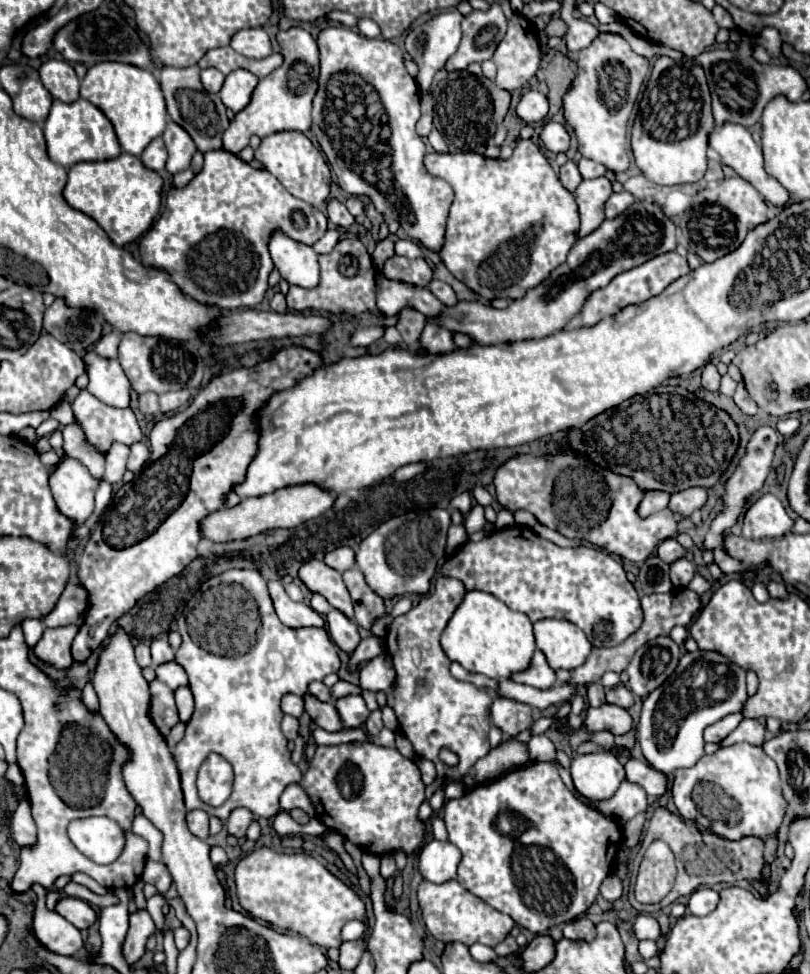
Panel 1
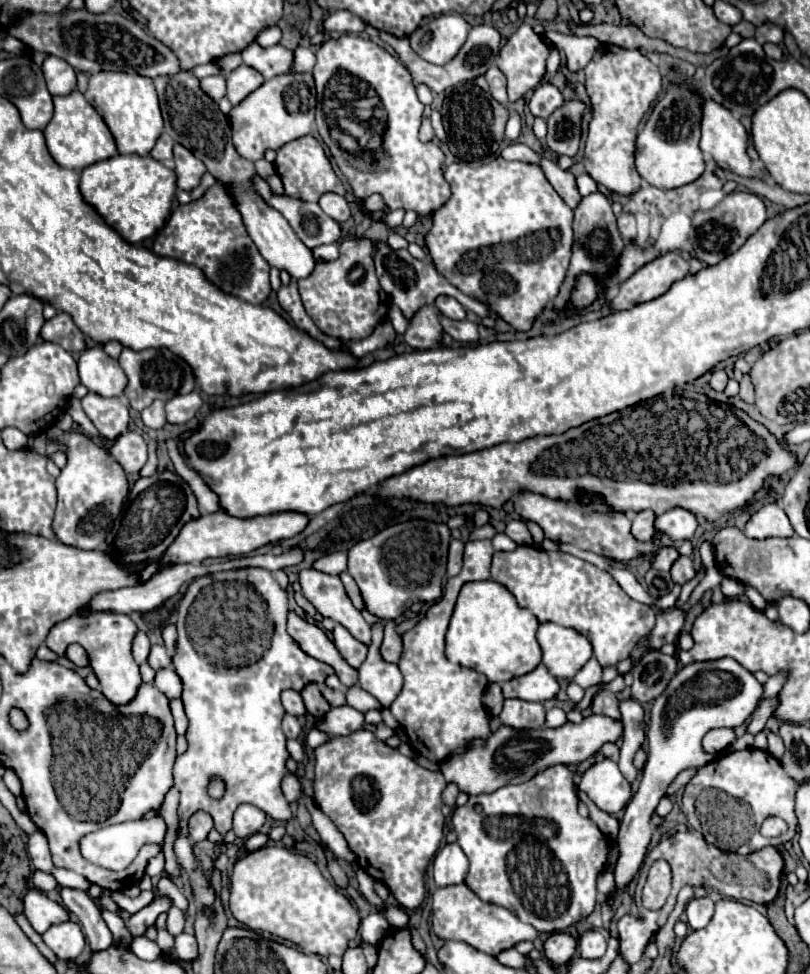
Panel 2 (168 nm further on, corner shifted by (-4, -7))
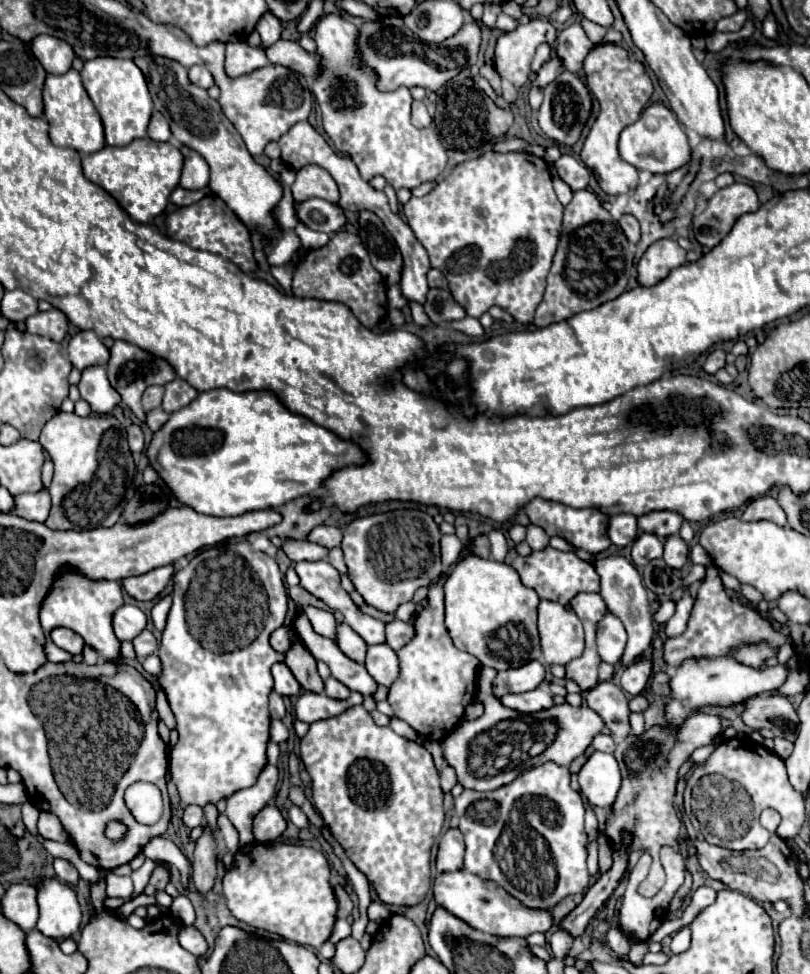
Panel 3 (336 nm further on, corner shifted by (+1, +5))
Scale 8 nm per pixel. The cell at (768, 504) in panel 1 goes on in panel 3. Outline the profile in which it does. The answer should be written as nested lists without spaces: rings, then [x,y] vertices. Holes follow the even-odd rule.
[[[761,496],[751,500],[743,512],[743,520],[769,520],[779,526],[787,524],[787,516],[773,496]]]

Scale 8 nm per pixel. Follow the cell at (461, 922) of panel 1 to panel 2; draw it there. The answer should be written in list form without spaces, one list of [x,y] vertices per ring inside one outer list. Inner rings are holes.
[[[466,884],[438,888],[432,894],[432,930],[442,940],[460,940],[490,956],[496,956],[522,940],[534,940],[538,936],[530,924],[518,920],[518,916],[510,910],[482,902]]]

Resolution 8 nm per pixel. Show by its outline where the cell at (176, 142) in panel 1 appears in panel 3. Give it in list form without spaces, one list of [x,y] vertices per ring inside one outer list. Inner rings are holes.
[[[181,148],[185,154],[185,164],[183,164],[183,174],[181,174],[181,188],[185,190],[201,190],[209,184],[209,166],[207,162],[193,150]]]

